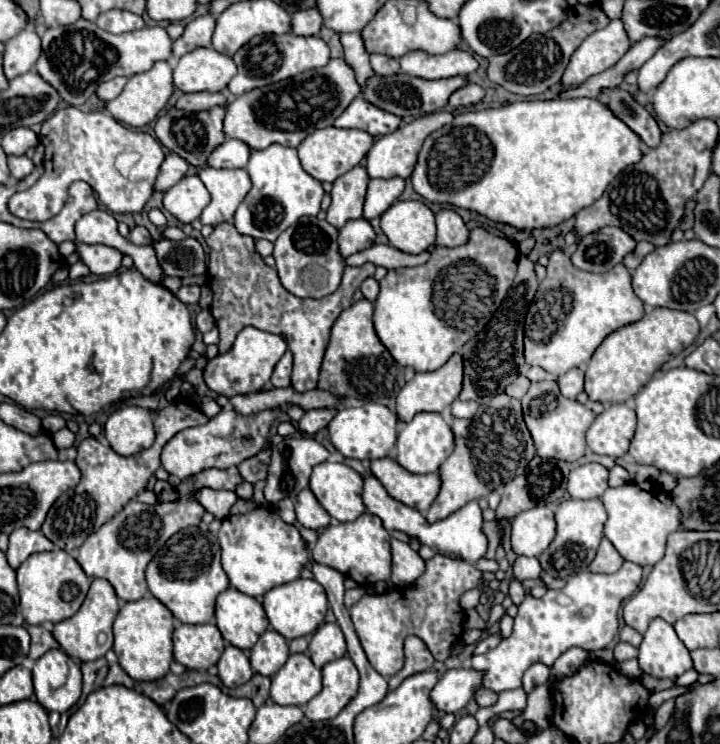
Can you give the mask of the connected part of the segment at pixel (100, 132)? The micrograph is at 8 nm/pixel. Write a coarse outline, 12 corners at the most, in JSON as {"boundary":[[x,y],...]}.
{"boundary":[[106,113],[42,123],[44,175],[8,201],[52,219],[74,181],[112,213],[142,211],[160,143]]}

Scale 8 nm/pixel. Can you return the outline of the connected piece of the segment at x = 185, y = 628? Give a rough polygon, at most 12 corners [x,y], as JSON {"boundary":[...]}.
{"boundary":[[178,625],[174,657],[200,671],[216,665],[224,639],[216,625]]}

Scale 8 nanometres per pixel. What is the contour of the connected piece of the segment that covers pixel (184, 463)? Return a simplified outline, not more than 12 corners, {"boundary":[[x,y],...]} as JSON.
{"boundary":[[222,409],[176,433],[162,467],[180,479],[254,457],[274,411]]}

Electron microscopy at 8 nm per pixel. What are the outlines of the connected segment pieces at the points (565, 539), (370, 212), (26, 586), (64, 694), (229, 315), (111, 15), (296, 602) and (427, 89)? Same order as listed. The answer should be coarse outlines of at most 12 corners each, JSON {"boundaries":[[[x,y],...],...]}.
{"boundaries":[[[600,499],[556,507],[556,537],[540,555],[550,577],[588,571],[602,539]],[[402,177],[370,179],[364,219],[380,217],[402,191]],[[62,549],[32,553],[16,573],[28,625],[80,609],[90,579]],[[60,649],[34,669],[34,695],[46,711],[78,703],[82,673]],[[234,223],[206,239],[220,353],[248,325],[284,335],[292,389],[316,389],[338,315],[376,267],[300,299]],[[112,9],[96,25],[110,33],[142,29],[140,15]],[[296,579],[262,597],[288,641],[314,633],[328,611],[324,587]],[[466,77],[368,79],[372,105],[398,117],[440,111]]]}

